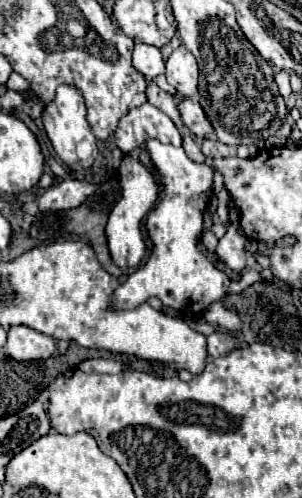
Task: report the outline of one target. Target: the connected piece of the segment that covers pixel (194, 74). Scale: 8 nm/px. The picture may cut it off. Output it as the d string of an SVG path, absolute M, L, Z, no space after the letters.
M180 45L166 61L166 79L182 97L196 97L198 93L198 63L184 45Z

